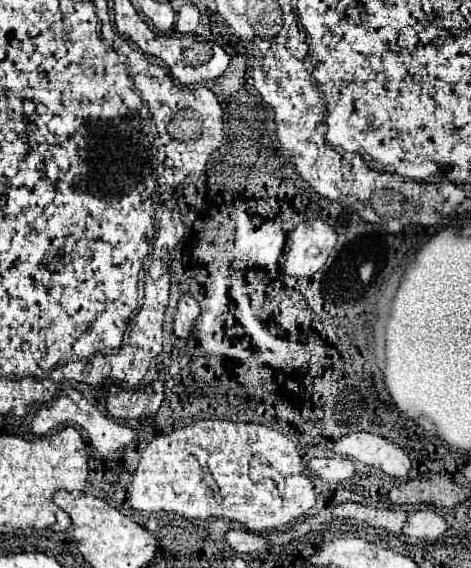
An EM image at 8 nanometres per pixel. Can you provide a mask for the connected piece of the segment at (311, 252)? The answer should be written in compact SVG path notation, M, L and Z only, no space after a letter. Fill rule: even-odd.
M306 220L292 232L292 246L286 256L284 272L308 278L318 272L336 246L336 232L324 220Z

